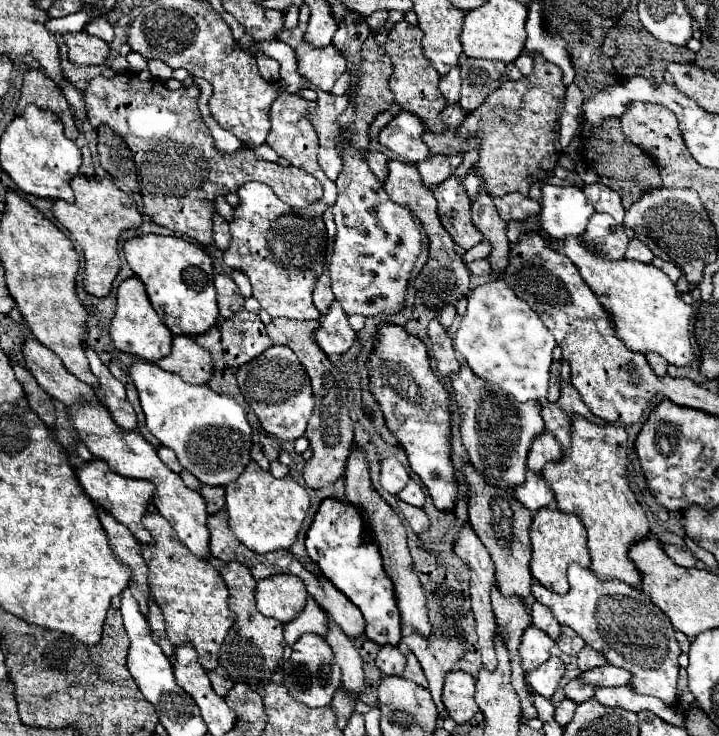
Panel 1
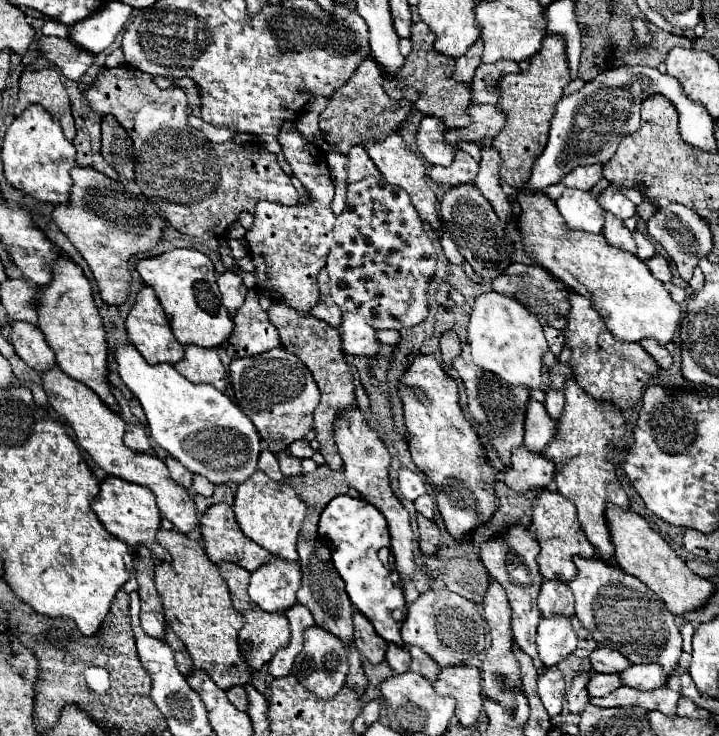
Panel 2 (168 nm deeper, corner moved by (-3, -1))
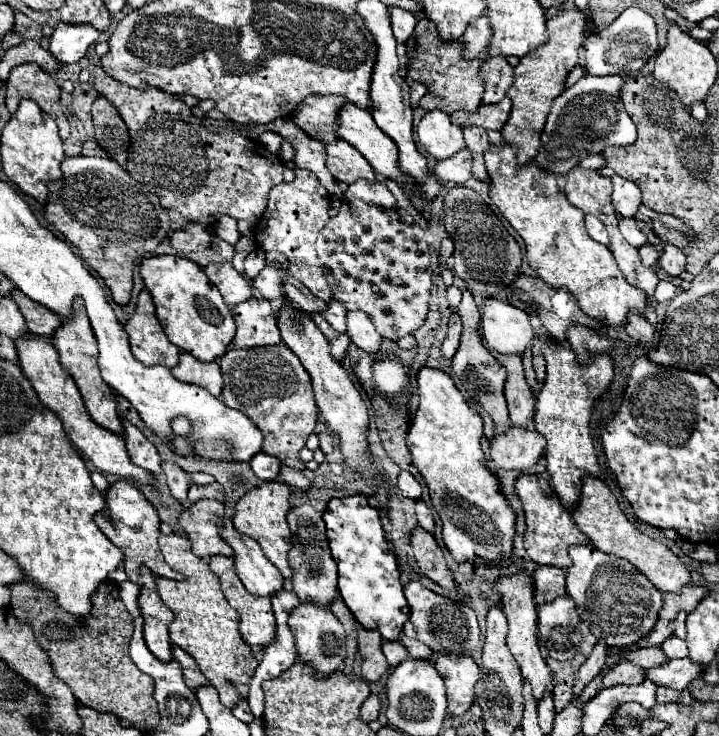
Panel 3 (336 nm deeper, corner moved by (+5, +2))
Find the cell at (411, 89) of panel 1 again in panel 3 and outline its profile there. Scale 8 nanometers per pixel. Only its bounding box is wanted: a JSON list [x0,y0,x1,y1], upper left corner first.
[406,18,484,114]

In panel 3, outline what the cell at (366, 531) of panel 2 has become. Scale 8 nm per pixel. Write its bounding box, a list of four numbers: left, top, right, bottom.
[322,494,410,640]

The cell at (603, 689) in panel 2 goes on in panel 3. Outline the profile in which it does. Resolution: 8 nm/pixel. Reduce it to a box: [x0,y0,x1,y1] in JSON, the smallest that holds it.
[602,662,644,688]

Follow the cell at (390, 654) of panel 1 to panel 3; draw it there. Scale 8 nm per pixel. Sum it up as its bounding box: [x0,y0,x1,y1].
[382,640,408,668]

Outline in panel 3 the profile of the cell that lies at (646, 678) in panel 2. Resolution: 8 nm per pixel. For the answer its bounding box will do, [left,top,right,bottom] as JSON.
[646,658,702,690]

